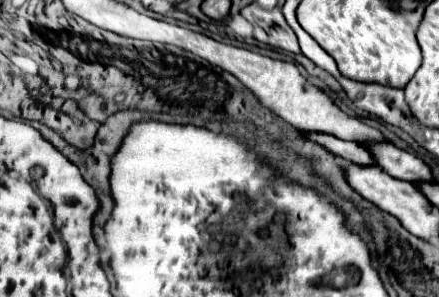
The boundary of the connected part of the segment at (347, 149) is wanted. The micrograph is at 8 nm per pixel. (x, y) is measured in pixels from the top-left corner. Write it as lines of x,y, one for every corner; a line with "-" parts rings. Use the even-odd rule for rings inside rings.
305,133
305,137
327,147
333,155
339,155
347,163
355,163
355,165
363,165
363,167
375,165
375,157
371,157
371,153
367,149
363,149
359,143
341,141
333,135
323,135
323,133

